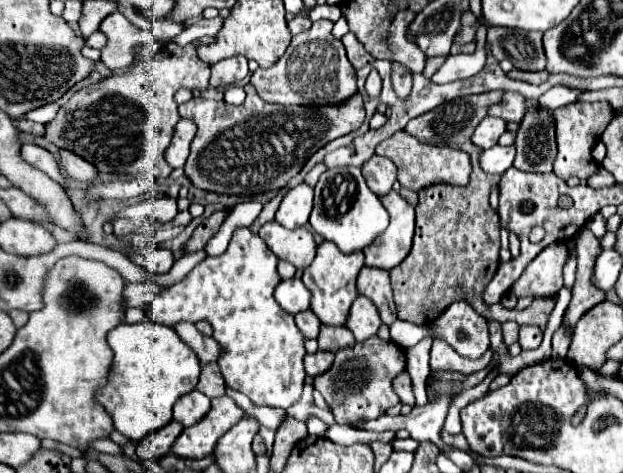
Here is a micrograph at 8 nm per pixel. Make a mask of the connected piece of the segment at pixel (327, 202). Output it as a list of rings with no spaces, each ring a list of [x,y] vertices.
[[[341,166],[321,174],[315,186],[315,204],[309,224],[325,240],[335,242],[341,252],[349,254],[355,250],[363,250],[365,246],[369,246],[369,242],[373,242],[373,238],[383,234],[385,226],[389,224],[389,214],[379,198],[367,188],[361,176],[361,168]]]

